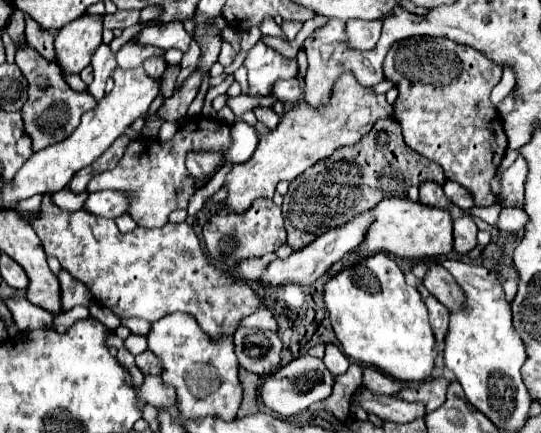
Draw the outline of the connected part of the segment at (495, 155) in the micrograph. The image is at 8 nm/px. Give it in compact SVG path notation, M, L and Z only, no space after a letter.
M411 37L393 45L393 51L387 53L383 69L385 79L393 81L399 89L399 97L393 103L393 111L395 119L403 127L405 143L423 157L439 163L445 169L445 177L449 181L455 181L465 189L473 191L471 197L479 207L493 205L491 179L495 177L499 163L507 151L507 135L503 131L501 117L489 99L491 89L501 79L501 71L503 67L491 61L485 53L455 43L451 39L433 39L433 37L421 37L421 39Z

